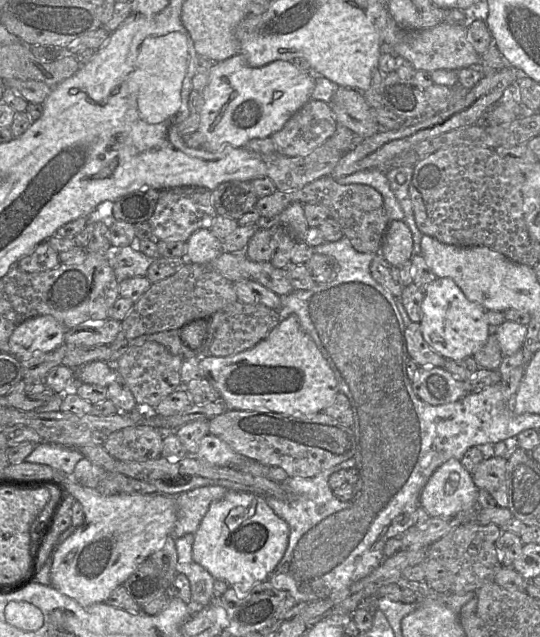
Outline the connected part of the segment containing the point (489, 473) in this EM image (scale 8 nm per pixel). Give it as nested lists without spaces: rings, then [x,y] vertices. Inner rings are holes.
[[[505,457],[484,458],[471,472],[478,489],[488,491],[500,507],[508,507]]]

